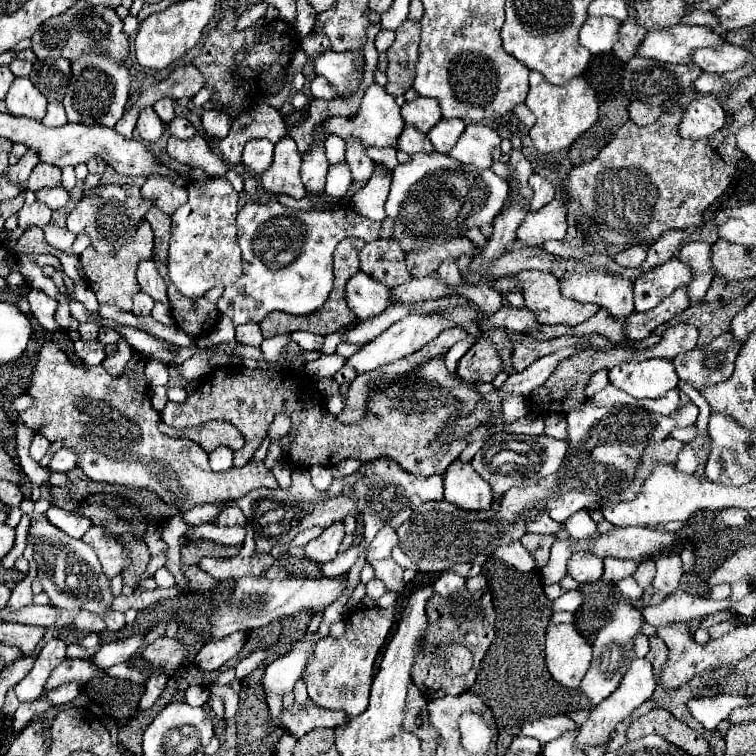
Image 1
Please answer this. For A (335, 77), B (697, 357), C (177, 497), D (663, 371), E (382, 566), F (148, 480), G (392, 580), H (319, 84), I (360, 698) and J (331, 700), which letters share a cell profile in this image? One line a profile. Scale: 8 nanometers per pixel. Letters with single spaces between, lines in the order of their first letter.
A
B
C F
D
E G
H
I J

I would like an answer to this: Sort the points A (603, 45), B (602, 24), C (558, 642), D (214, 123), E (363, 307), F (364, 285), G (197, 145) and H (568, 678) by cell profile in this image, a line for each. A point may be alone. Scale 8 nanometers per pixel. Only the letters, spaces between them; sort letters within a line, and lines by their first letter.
A B
C H
D
E F
G

